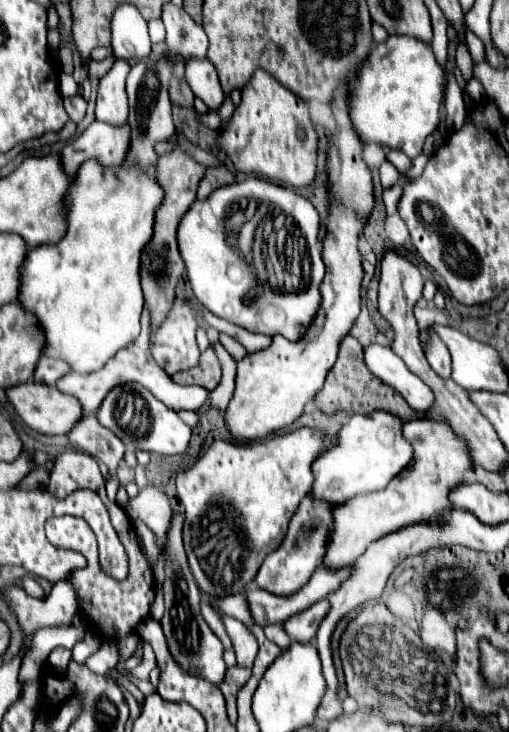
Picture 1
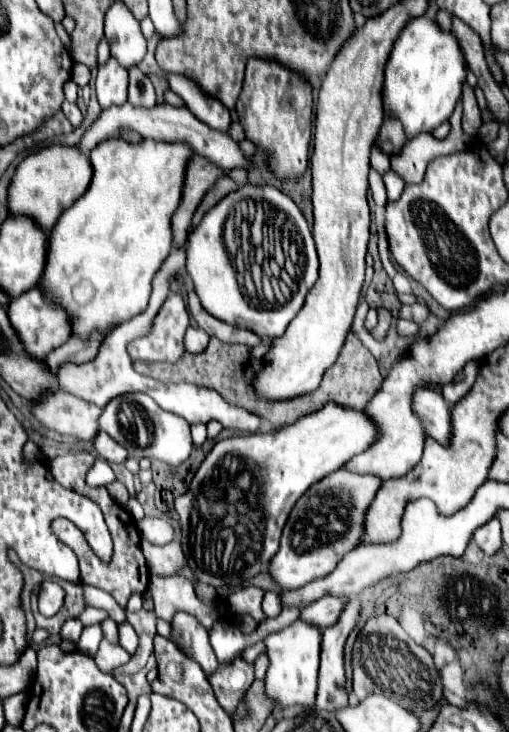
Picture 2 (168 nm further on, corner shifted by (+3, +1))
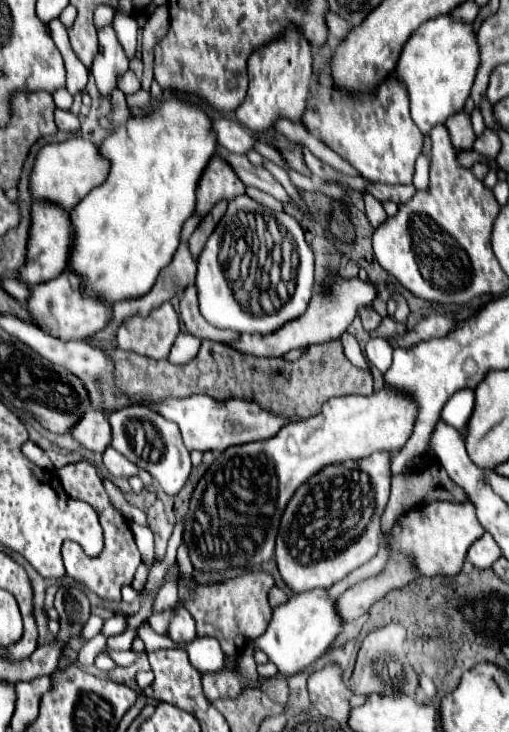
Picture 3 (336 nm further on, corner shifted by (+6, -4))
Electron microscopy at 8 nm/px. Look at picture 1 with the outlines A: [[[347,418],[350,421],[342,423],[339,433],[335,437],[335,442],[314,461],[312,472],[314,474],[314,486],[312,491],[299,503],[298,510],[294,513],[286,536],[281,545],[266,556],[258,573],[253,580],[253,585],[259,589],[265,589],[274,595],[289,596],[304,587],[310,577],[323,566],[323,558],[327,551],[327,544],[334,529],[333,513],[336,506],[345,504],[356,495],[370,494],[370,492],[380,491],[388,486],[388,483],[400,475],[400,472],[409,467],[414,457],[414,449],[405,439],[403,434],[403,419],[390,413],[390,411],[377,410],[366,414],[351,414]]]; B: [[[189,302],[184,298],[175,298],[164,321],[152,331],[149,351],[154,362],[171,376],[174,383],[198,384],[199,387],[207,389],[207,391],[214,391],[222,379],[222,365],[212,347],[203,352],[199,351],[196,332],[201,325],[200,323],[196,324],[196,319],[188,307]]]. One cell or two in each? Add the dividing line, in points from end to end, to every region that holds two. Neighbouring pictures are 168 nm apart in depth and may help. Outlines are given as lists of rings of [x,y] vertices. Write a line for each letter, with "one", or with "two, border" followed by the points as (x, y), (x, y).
A: two, border (310, 492), (315, 497), (336, 505)
B: two, border (201, 352), (198, 362), (192, 368), (181, 370), (171, 376)

